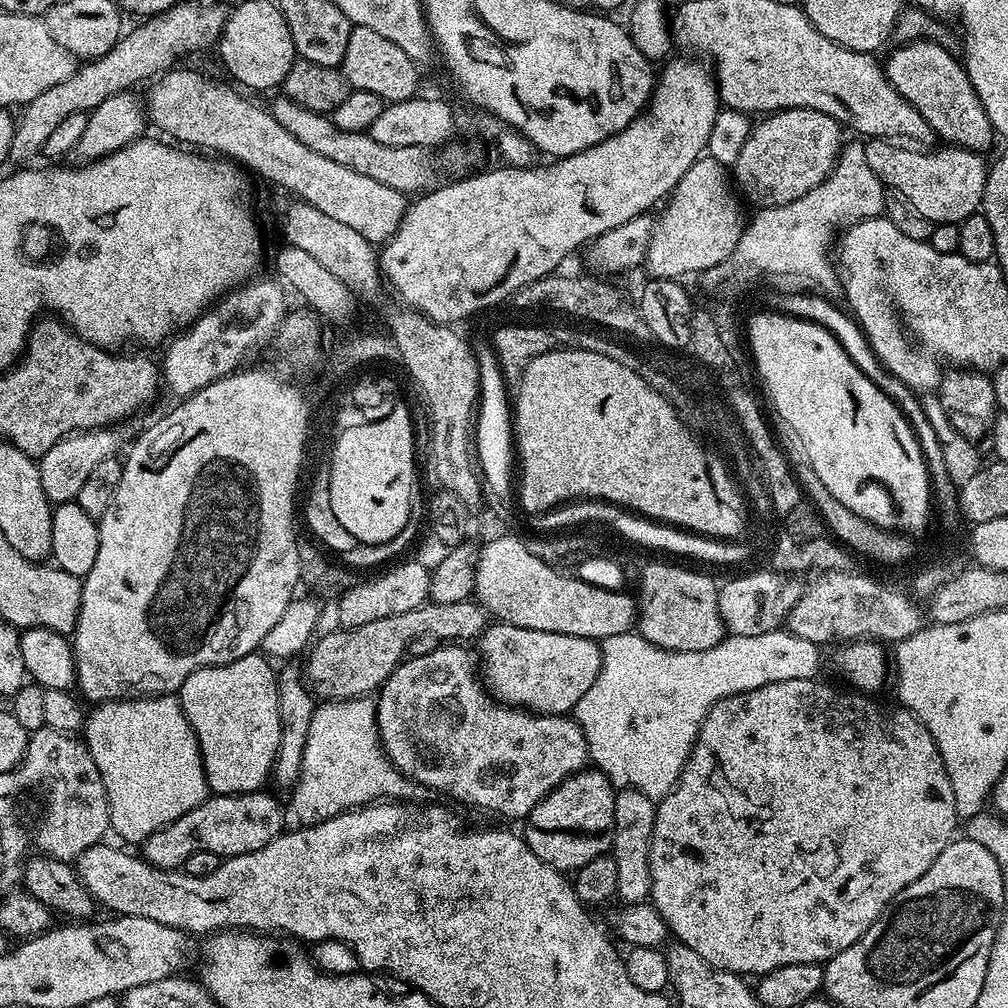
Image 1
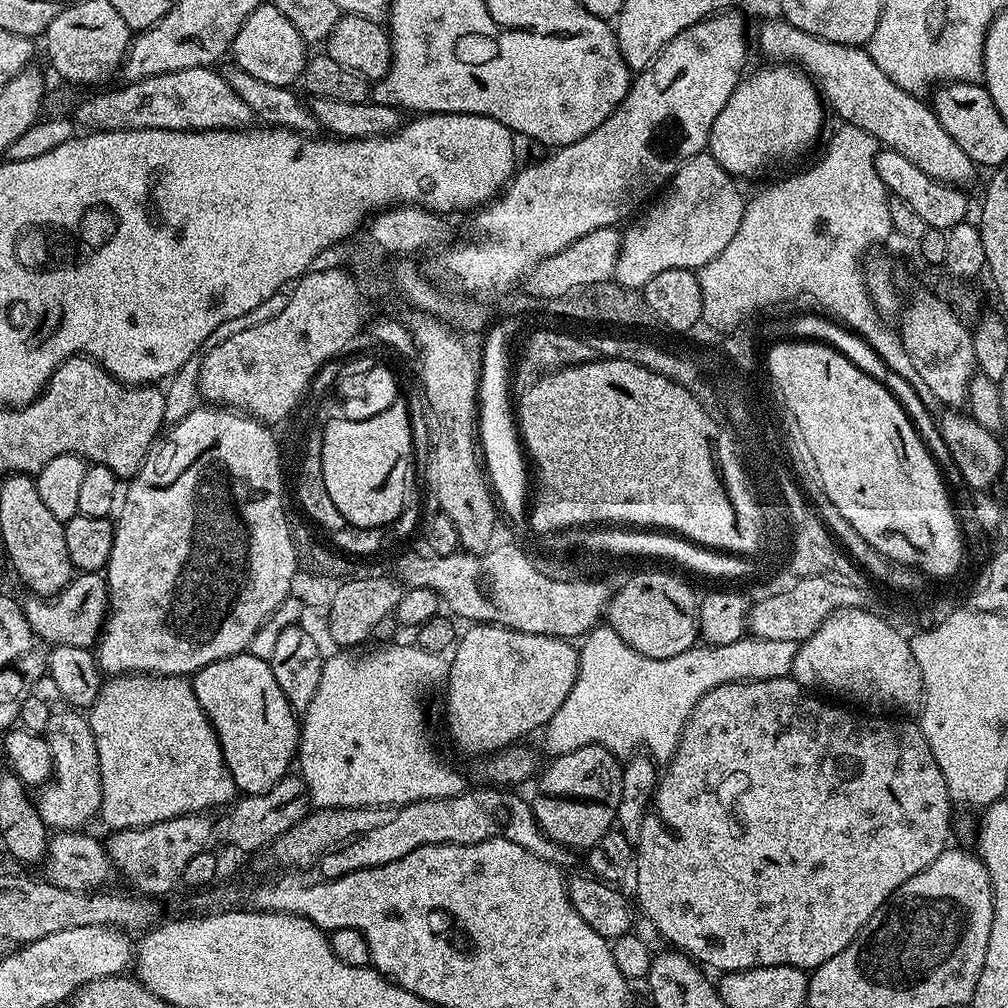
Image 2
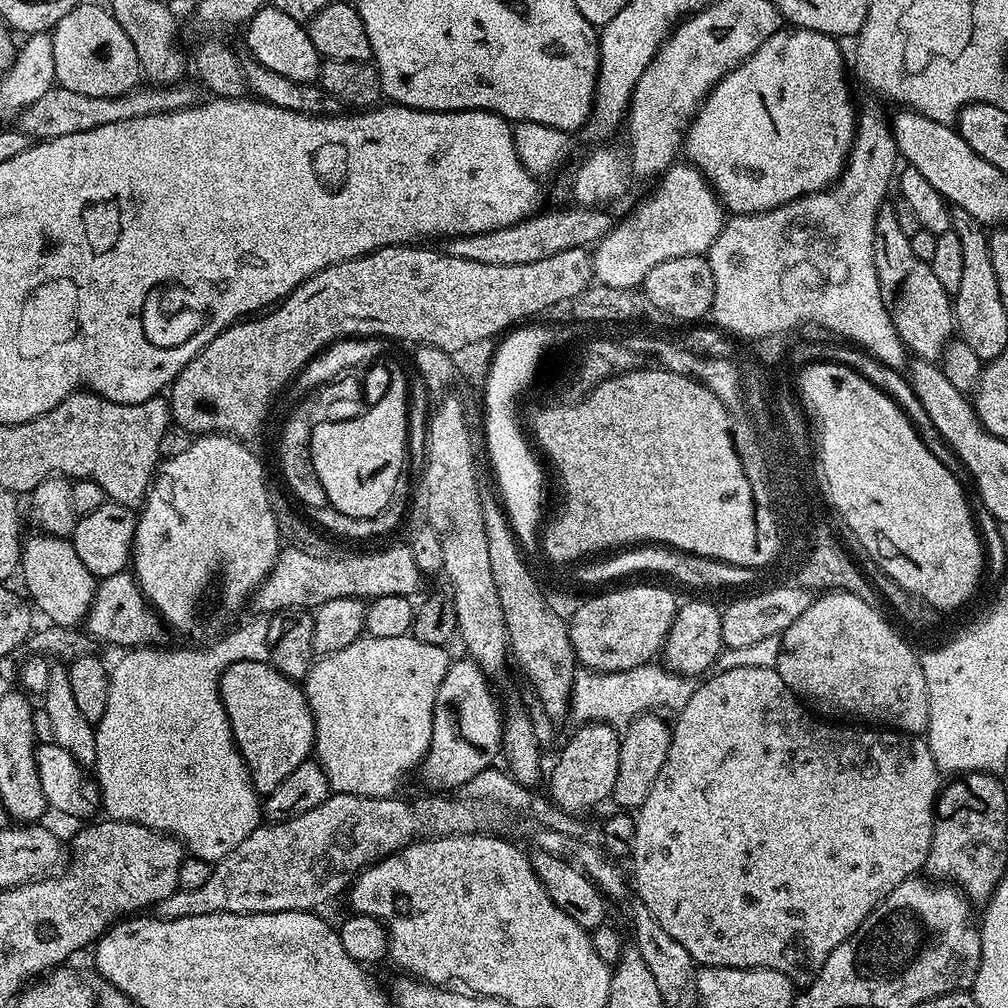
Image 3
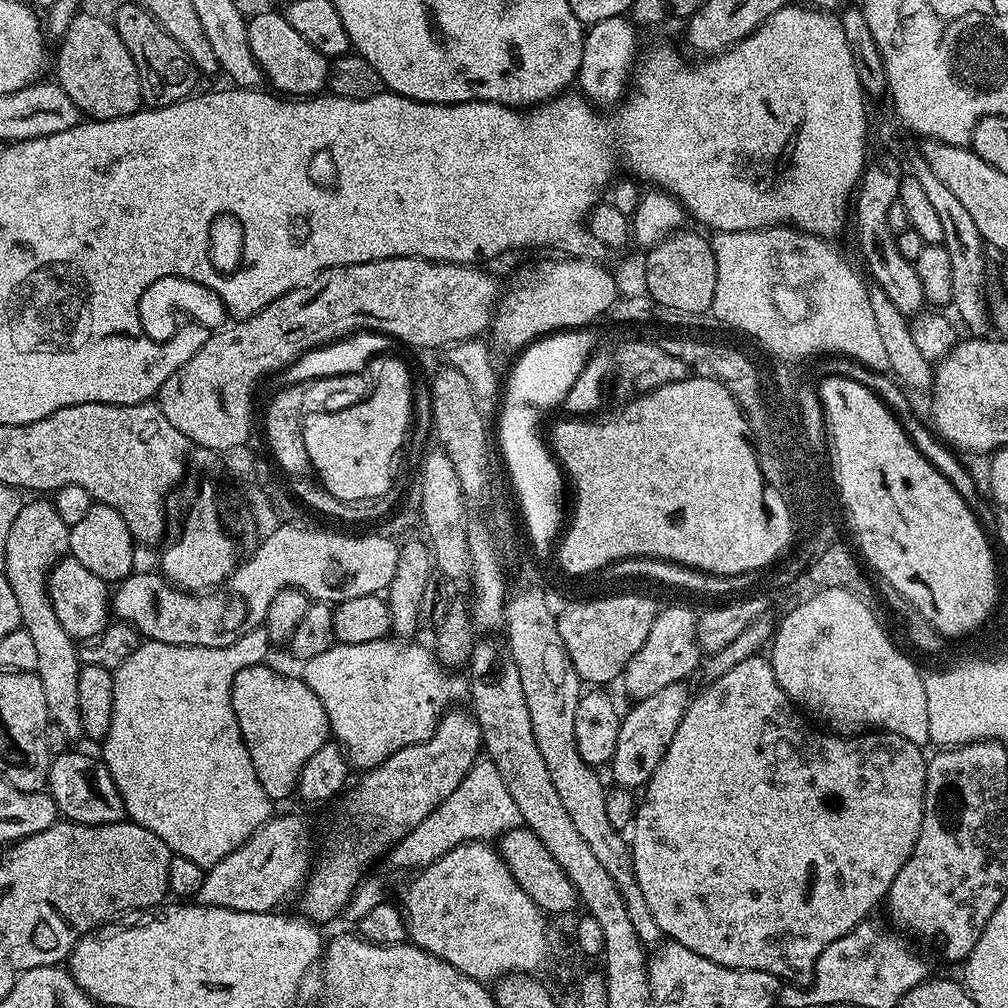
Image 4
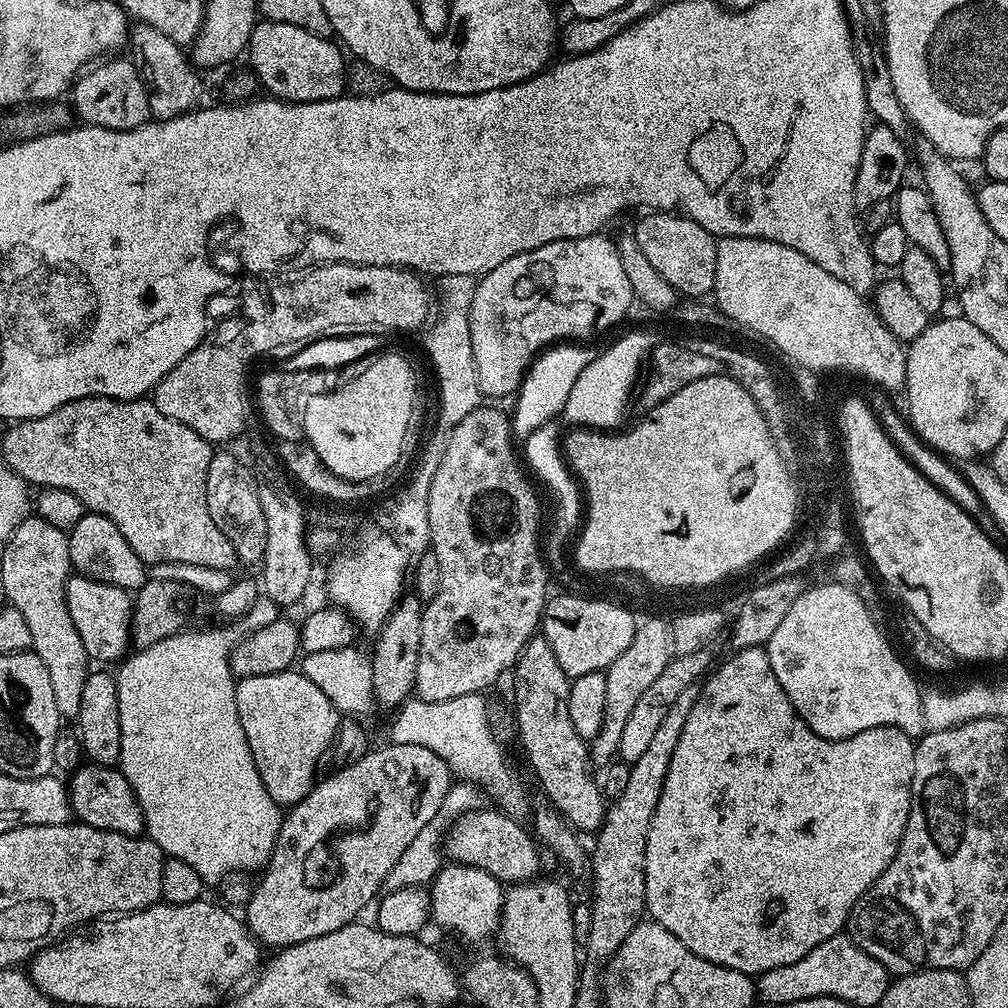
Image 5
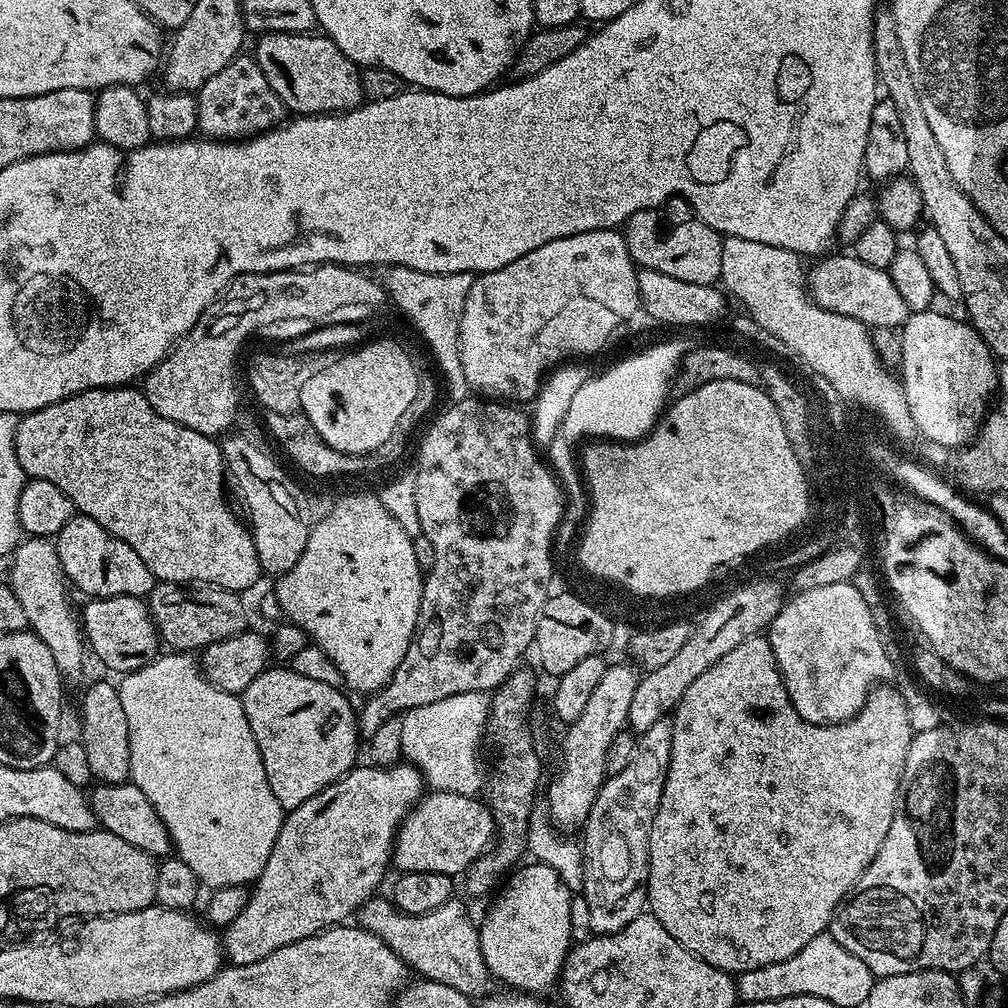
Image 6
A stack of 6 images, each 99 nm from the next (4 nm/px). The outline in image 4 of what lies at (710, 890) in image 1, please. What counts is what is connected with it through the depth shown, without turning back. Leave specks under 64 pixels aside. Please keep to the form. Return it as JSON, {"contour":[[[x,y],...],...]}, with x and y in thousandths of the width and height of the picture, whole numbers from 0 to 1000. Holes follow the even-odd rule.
{"contour":[[[754,649],[732,657],[732,661],[720,665],[720,669],[716,669],[716,673],[712,673],[707,679],[697,680],[693,686],[694,688],[692,688],[691,690],[688,689],[686,693],[684,693],[681,708],[677,712],[677,716],[673,720],[673,724],[669,728],[669,732],[657,752],[657,756],[653,756],[653,764],[649,764],[649,768],[643,773],[642,779],[637,786],[639,794],[637,790],[631,804],[631,813],[628,813],[625,818],[625,826],[627,825],[627,829],[625,828],[625,840],[627,842],[627,854],[629,855],[629,867],[631,868],[633,879],[637,879],[637,891],[641,891],[641,899],[645,899],[645,907],[649,907],[649,915],[653,915],[656,926],[658,926],[664,934],[681,938],[681,942],[688,942],[688,946],[696,946],[696,950],[704,950],[704,954],[708,954],[712,958],[733,961],[739,960],[740,962],[756,962],[757,964],[768,966],[778,974],[805,973],[806,965],[810,959],[810,952],[815,946],[815,942],[819,942],[819,938],[823,938],[823,935],[827,935],[831,931],[843,927],[849,920],[862,912],[861,907],[864,905],[865,900],[867,900],[872,893],[874,896],[874,894],[878,892],[883,879],[887,875],[887,871],[891,867],[891,863],[895,863],[895,859],[903,851],[903,847],[907,843],[907,835],[911,831],[911,823],[915,819],[919,750],[913,747],[916,746],[914,739],[903,736],[899,732],[895,732],[886,726],[861,724],[856,728],[842,729],[845,730],[842,734],[836,734],[836,732],[833,731],[836,729],[833,728],[820,730],[817,726],[809,726],[809,724],[801,718],[803,715],[795,709],[790,699],[786,697],[786,693],[778,688],[776,681],[772,681],[772,673],[768,673],[765,654],[759,653]]]}

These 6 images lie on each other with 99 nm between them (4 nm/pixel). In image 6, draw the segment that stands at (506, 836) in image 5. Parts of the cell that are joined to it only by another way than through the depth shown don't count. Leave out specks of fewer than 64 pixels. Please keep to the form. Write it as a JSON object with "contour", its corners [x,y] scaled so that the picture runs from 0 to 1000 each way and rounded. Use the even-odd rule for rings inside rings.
{"contour":[[[426,785],[417,791],[405,811],[393,822],[391,861],[394,866],[434,865],[455,870],[474,850],[484,844],[490,833],[492,816],[479,793],[438,786]]]}

